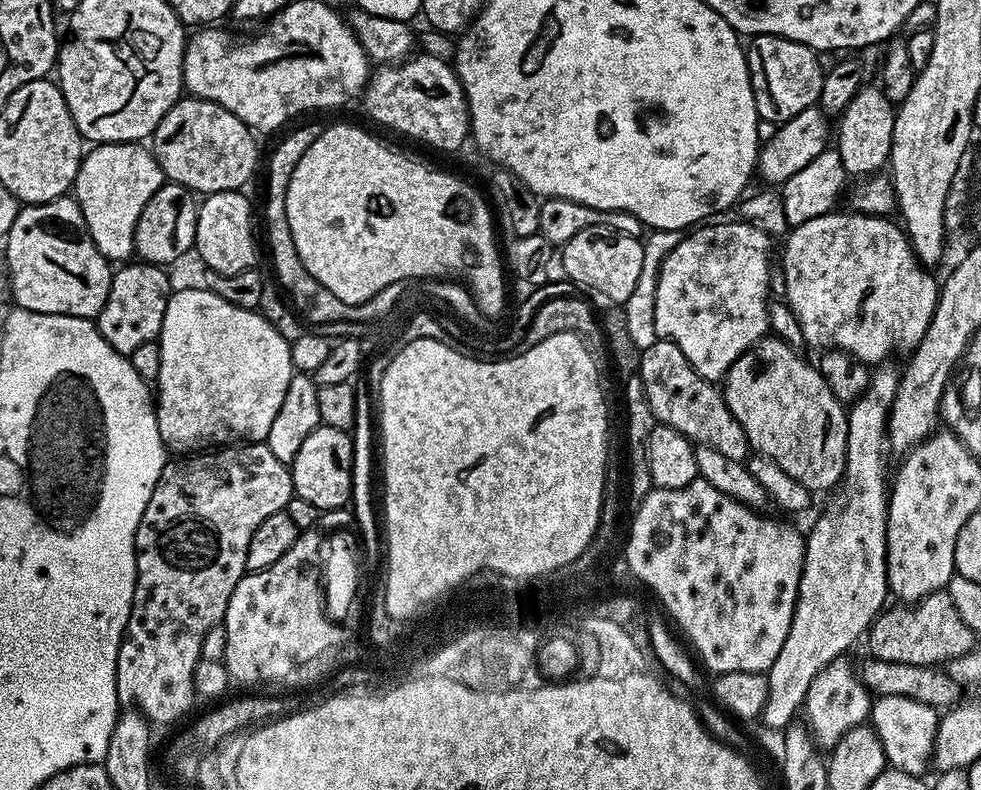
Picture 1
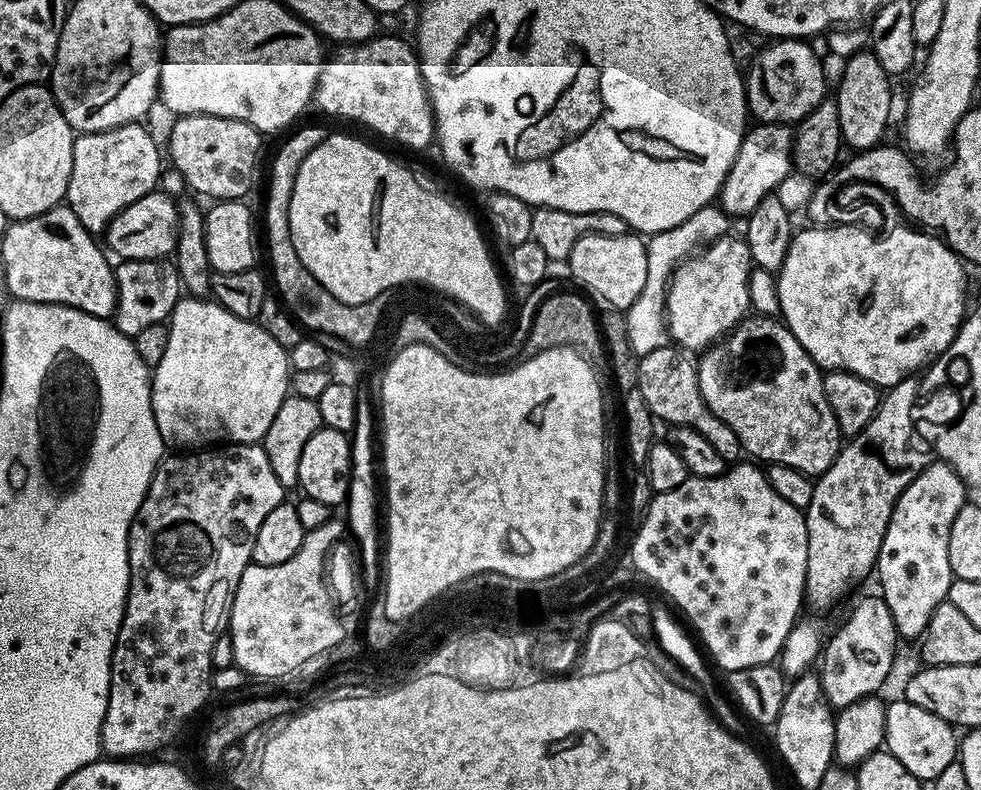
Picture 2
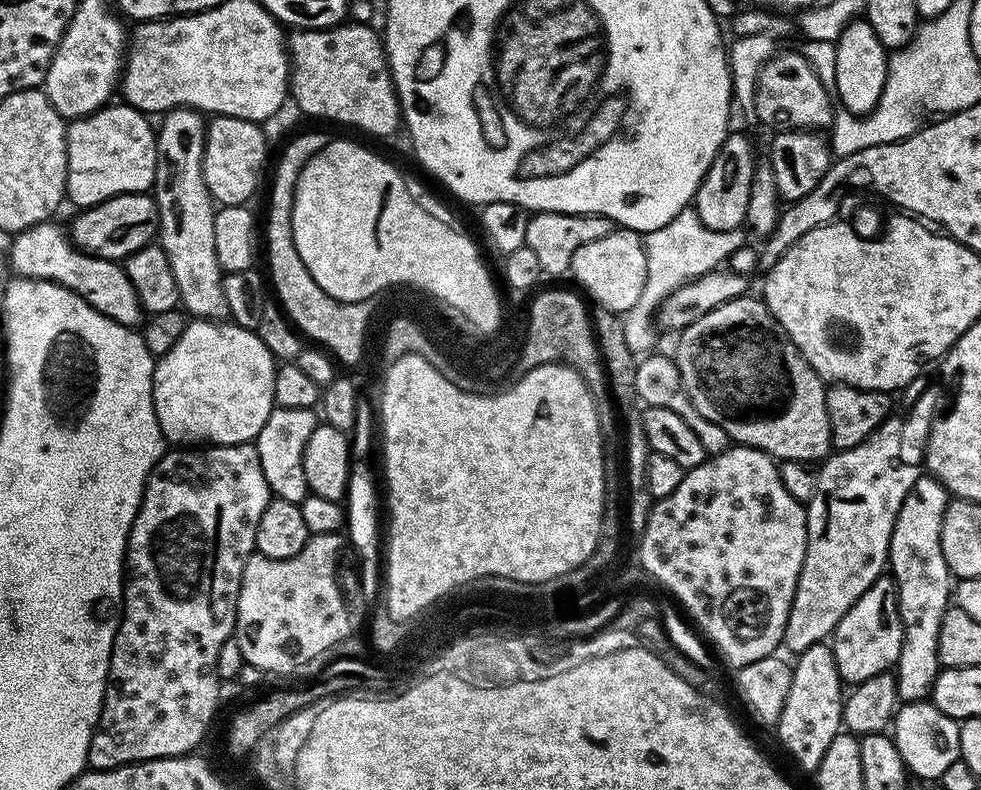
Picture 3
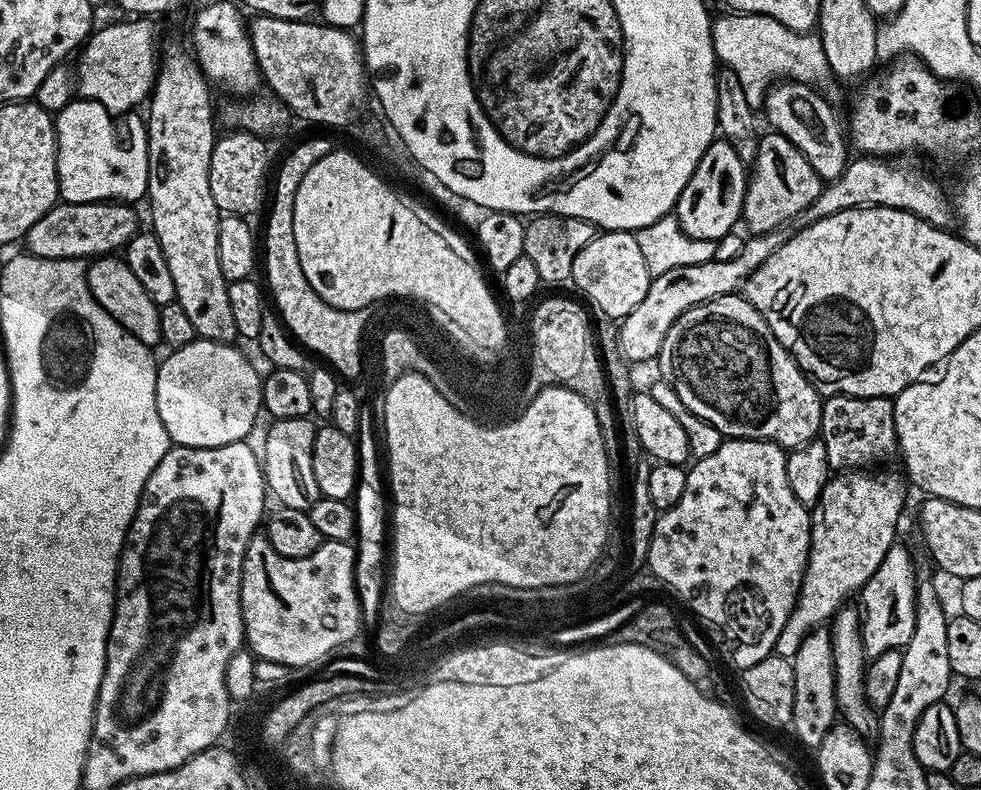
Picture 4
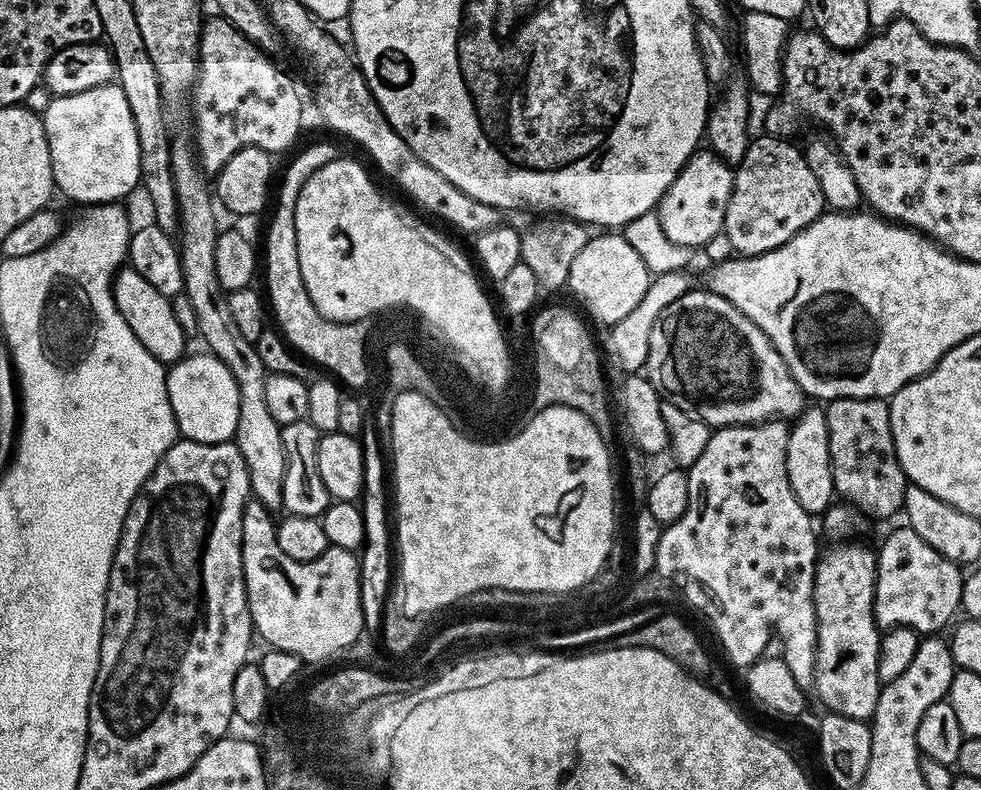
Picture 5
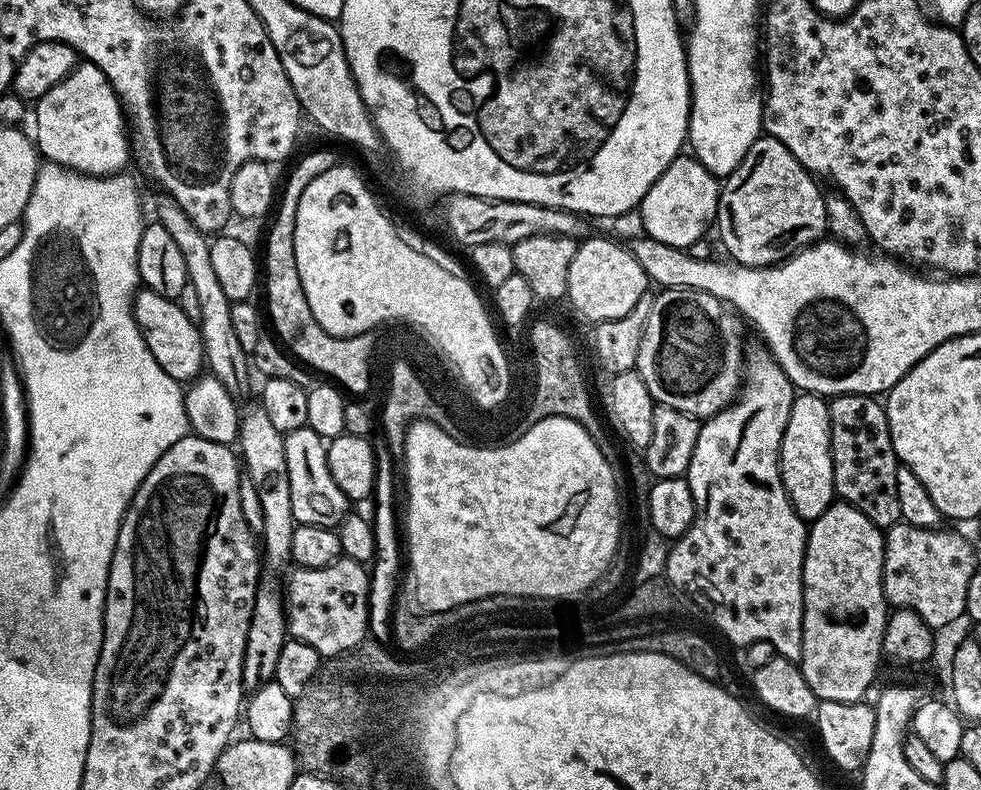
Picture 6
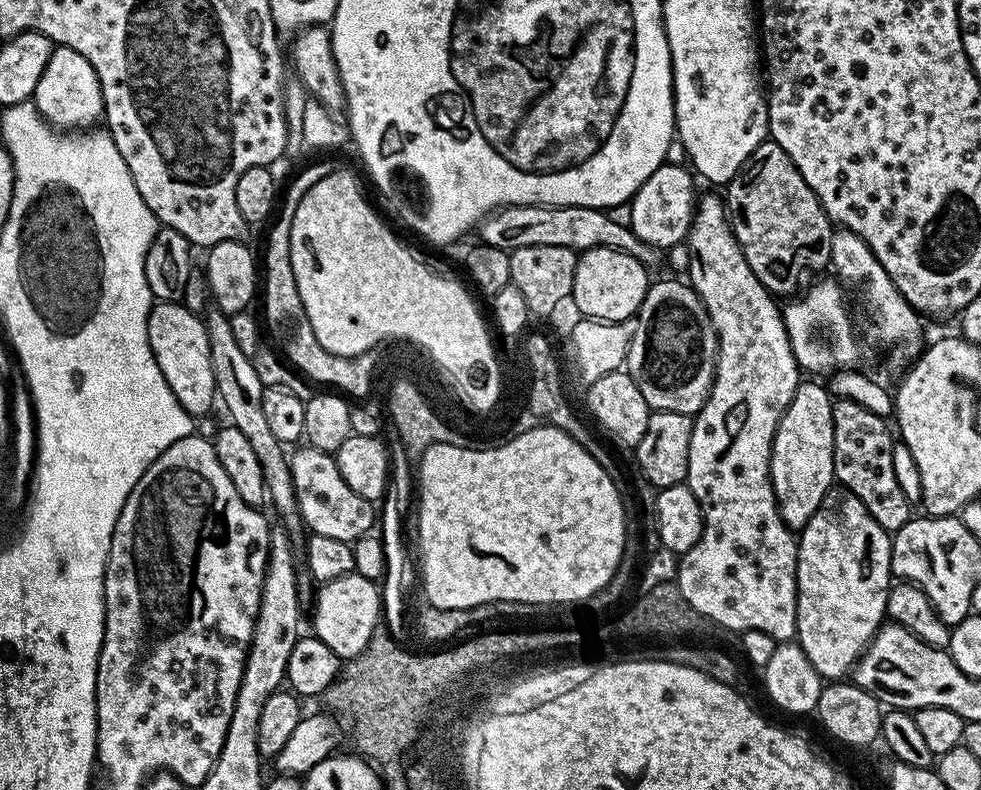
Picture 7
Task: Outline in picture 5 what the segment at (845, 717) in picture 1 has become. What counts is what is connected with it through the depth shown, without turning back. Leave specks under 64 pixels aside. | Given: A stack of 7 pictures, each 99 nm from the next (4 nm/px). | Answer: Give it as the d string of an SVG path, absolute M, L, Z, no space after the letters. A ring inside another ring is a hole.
M912 528L894 529L876 552L876 627L881 630L913 628L921 634L936 634L941 631L939 628L947 629L953 623L952 615L961 611L964 577L961 565L938 554L934 546L926 546Z

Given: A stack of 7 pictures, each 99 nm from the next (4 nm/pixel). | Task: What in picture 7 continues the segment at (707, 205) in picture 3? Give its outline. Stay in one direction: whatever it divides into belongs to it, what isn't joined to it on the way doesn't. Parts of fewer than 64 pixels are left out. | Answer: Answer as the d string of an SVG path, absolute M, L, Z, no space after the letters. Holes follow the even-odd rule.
M665 162L660 165L631 198L630 222L632 232L642 242L654 246L657 250L667 250L675 244L685 243L688 227L692 224L692 213L696 211L698 191L692 181L693 173L680 164Z

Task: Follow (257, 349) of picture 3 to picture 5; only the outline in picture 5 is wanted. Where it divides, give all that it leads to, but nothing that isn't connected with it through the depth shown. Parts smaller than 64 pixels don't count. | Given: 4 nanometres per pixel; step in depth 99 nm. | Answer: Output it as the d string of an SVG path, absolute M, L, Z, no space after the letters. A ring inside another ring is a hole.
M211 354L185 355L167 369L168 397L174 410L179 435L199 444L227 444L235 437L238 426L238 386L234 374Z

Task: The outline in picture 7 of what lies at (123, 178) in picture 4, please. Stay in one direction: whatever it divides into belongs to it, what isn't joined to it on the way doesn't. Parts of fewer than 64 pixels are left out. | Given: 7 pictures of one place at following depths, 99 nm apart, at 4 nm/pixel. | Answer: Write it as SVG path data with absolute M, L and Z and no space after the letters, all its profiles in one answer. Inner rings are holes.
M59 46L53 47L50 62L46 62L46 70L42 70L42 78L38 78L38 86L34 90L32 100L40 115L49 124L60 130L88 130L95 120L104 115L104 99L98 82L98 74L94 74L94 66L78 54L78 50L70 50Z

